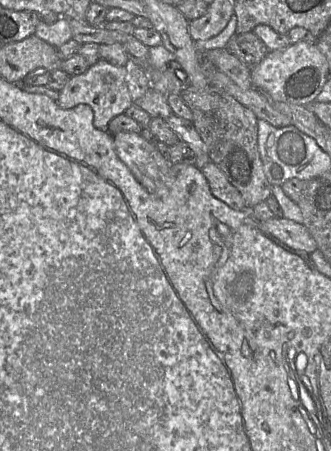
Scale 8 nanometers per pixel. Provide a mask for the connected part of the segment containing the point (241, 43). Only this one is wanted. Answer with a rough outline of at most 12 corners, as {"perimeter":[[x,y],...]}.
{"perimeter":[[252,31],[234,33],[224,47],[250,69],[269,50]]}

